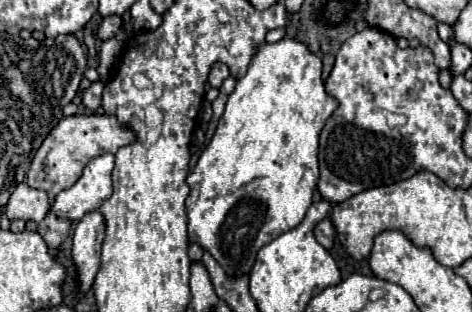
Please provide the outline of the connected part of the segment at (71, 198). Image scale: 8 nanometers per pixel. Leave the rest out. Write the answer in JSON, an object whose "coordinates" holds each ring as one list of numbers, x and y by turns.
{"coordinates":[[110,153,90,161,82,177,70,189,62,191,55,198,52,205,53,212,57,216,78,221,86,213,98,211,100,205,112,193,112,177,110,177,112,167,114,167,114,155]]}

